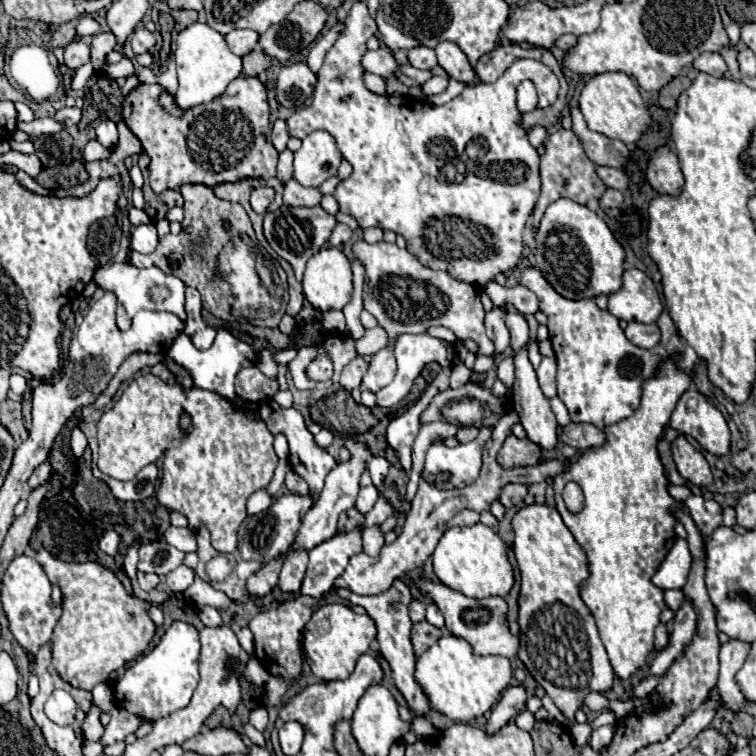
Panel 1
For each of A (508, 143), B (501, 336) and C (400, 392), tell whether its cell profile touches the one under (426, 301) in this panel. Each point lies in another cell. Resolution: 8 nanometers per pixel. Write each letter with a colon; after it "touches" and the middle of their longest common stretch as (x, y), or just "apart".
A: touches (441, 270)
B: touches (487, 335)
C: touches (410, 333)

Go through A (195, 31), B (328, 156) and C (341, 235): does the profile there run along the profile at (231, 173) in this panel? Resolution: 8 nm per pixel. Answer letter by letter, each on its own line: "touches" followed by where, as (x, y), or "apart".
A: touches (215, 97)
B: apart
C: apart

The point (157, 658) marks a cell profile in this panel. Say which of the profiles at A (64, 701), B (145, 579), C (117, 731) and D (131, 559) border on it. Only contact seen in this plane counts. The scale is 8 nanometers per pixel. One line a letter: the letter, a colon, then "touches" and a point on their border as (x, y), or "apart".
A: apart
B: apart
C: touches (132, 712)
D: apart

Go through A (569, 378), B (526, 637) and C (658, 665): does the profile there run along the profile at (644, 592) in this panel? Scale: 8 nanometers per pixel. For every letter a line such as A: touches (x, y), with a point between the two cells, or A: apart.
A: touches (640, 395)
B: touches (580, 586)
C: touches (649, 661)

